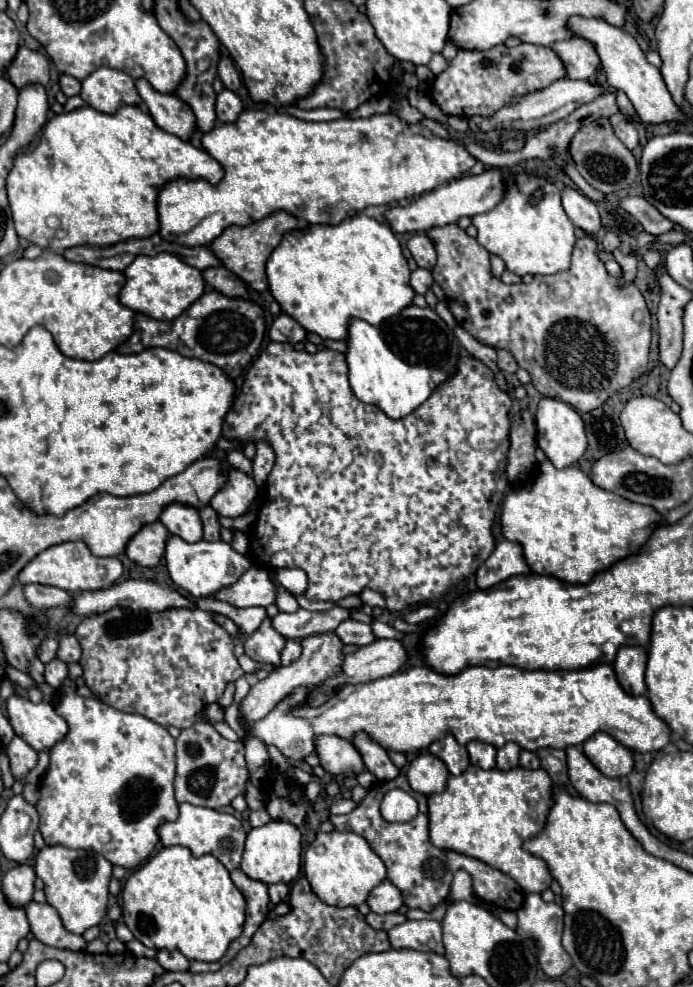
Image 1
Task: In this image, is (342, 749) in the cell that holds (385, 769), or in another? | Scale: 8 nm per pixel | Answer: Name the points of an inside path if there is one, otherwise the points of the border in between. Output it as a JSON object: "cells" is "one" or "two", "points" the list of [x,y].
{"cells":"two","points":[[350,739],[351,744],[357,748],[357,752],[361,755],[366,769]]}

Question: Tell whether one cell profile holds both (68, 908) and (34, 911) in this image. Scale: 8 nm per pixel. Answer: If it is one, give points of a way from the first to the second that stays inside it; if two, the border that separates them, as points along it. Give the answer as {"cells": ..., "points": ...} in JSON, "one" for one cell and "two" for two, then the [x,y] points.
{"cells":"two","points":[[47,903],[57,910],[63,921],[63,926],[69,932],[83,935]]}

